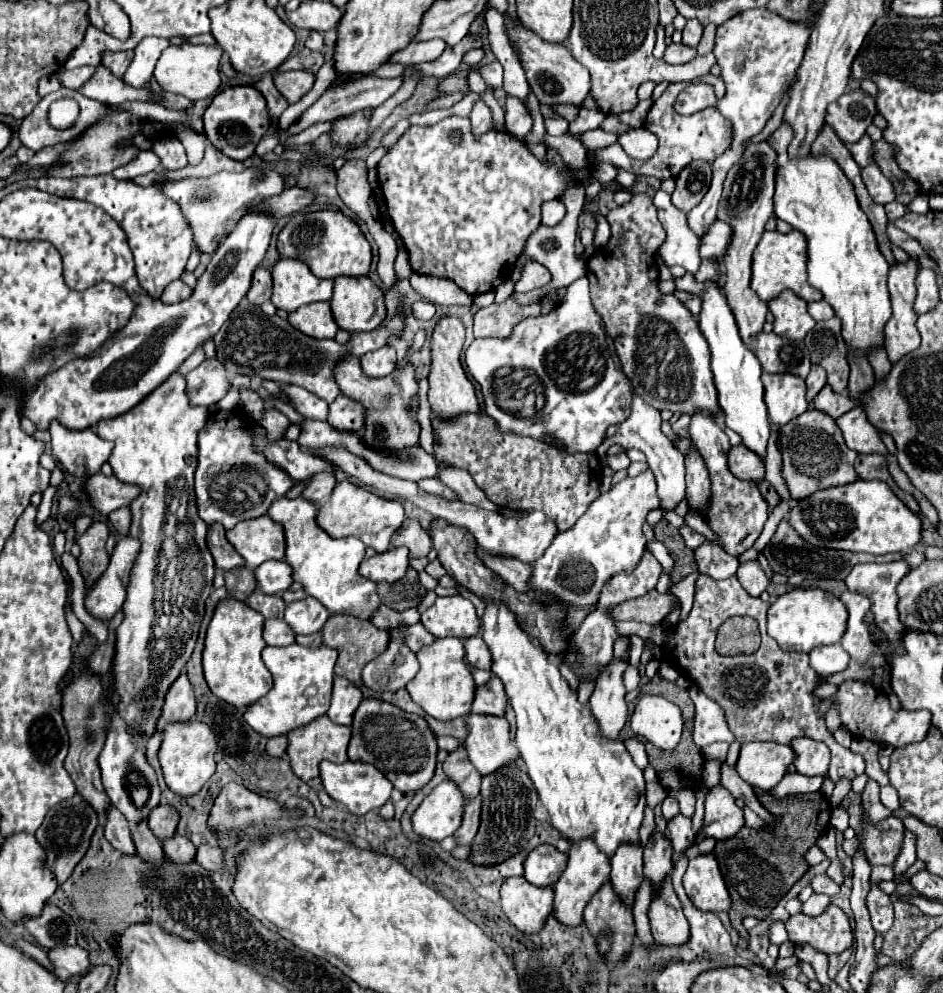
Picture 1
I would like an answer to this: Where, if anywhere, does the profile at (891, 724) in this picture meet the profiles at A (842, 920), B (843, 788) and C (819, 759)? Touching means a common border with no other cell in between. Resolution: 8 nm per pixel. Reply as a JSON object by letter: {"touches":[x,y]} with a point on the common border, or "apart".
{"A":"apart","B":"apart","C":"apart"}

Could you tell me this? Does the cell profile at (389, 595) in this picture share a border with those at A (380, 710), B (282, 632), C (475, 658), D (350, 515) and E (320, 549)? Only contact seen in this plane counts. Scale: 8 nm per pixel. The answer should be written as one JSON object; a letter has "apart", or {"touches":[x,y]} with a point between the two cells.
{"A":"apart","B":"apart","C":"apart","D":"apart","E":{"touches":[377,594]}}

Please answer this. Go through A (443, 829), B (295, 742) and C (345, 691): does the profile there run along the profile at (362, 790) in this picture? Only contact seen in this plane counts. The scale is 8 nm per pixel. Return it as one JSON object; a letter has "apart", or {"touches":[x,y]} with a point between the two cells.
{"A":"apart","B":{"touches":[331,761]},"C":"apart"}

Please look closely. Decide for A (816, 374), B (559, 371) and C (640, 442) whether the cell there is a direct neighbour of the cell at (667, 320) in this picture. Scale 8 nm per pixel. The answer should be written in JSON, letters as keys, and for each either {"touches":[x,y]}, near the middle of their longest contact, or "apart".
{"A":"apart","B":{"touches":[608,334]},"C":{"touches":[644,401]}}

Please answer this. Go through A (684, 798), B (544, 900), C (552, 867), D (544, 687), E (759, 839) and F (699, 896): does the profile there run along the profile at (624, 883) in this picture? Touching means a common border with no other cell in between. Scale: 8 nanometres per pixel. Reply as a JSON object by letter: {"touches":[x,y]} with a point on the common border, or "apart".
{"A":"apart","B":"apart","C":"apart","D":{"touches":[622,843]},"E":"apart","F":"apart"}

